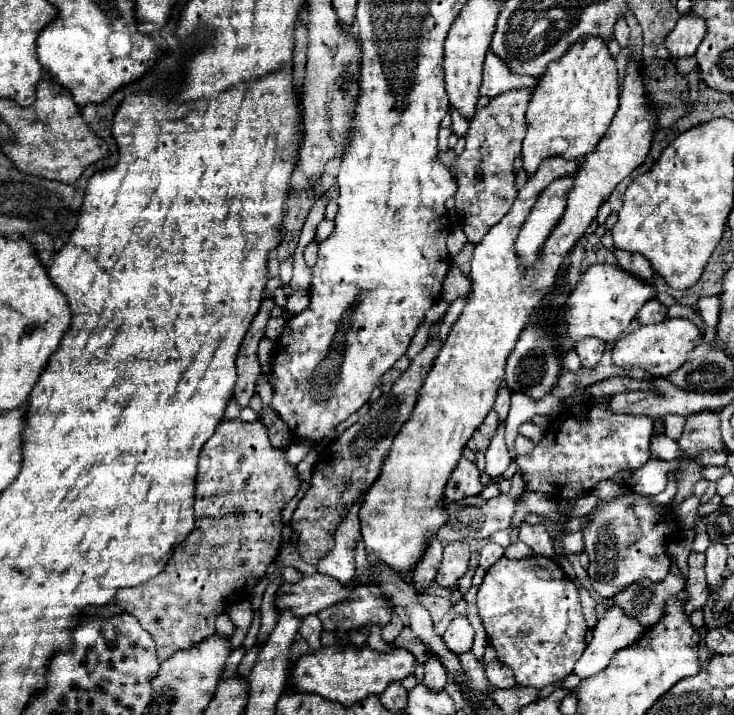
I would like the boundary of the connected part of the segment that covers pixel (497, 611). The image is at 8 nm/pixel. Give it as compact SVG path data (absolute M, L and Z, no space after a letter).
M532 555L526 559L500 557L488 571L478 589L478 611L484 623L488 643L496 649L498 661L514 671L518 685L544 689L562 681L572 673L574 661L586 649L586 619L582 615L576 585L564 575L564 571L548 557Z

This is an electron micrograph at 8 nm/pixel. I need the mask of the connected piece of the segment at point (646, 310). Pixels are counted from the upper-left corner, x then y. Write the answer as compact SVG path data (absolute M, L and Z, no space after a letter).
M650 299L640 311L638 311L638 321L642 323L642 325L646 325L646 323L660 323L662 319L666 319L666 315L668 315L668 307L664 305L664 303L660 303L658 299Z

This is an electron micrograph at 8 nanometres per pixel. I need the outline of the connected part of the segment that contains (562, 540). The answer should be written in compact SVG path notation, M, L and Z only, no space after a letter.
M572 533L572 535L562 535L554 539L554 551L560 555L570 555L570 553L580 553L582 551L582 533Z

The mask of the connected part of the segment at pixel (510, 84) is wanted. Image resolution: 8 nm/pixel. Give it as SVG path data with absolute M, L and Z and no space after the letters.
M492 51L486 53L484 79L480 85L480 95L498 97L500 93L506 93L512 89L524 89L524 87L532 93L538 87L538 81L532 77L518 77L518 75L510 73L506 69L506 65L502 65L502 61Z

